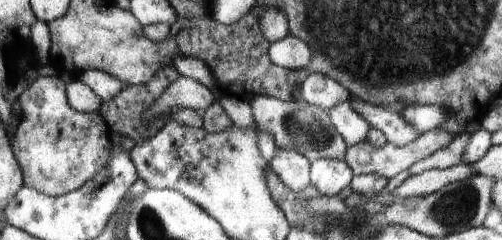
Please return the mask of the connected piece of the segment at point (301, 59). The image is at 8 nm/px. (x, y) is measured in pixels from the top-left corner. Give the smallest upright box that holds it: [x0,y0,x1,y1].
[268,34,312,70]

